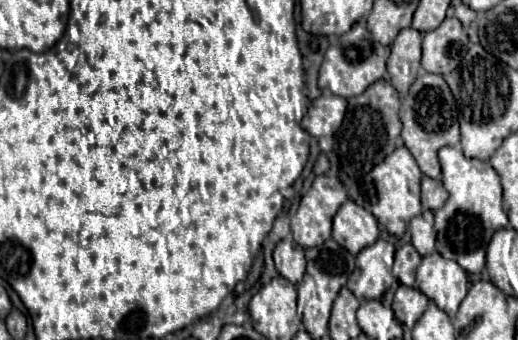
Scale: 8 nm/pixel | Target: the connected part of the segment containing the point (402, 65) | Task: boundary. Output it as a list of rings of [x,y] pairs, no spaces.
[[[404,28],[394,44],[388,58],[388,74],[398,92],[408,92],[420,70],[420,44],[422,34],[414,28]]]

